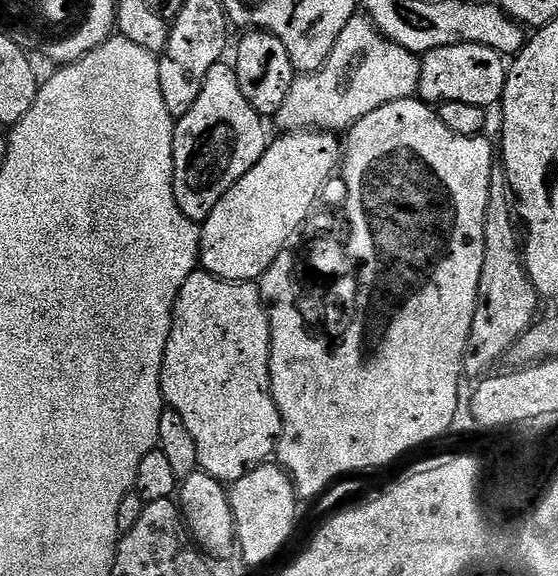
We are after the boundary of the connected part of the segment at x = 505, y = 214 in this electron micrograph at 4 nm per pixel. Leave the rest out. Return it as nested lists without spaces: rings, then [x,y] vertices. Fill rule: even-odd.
[[[497,164],[491,173],[489,204],[485,208],[485,268],[481,268],[481,284],[477,308],[473,312],[473,328],[469,332],[469,344],[463,357],[464,375],[468,379],[478,379],[495,368],[490,366],[497,365],[502,358],[506,359],[517,340],[521,340],[523,333],[536,321],[540,313],[539,305],[540,296],[535,291],[531,277],[527,275],[526,266],[523,265],[521,230],[517,225],[517,203],[507,179],[507,169]]]

